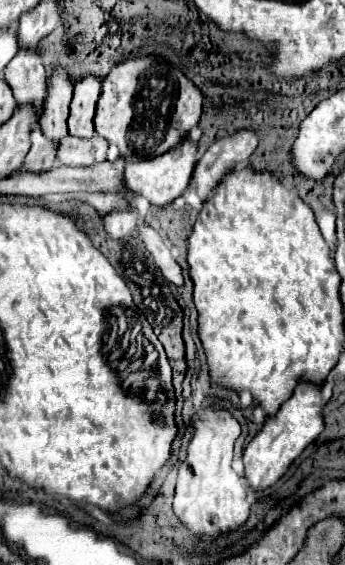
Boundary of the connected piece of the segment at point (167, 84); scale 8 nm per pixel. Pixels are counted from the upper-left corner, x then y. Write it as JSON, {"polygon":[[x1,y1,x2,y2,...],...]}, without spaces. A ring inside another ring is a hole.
{"polygon":[[130,57,116,65,102,83,94,131,116,145,126,163,154,159,188,139,190,129,200,121,200,107,202,95,176,67,158,57]]}

